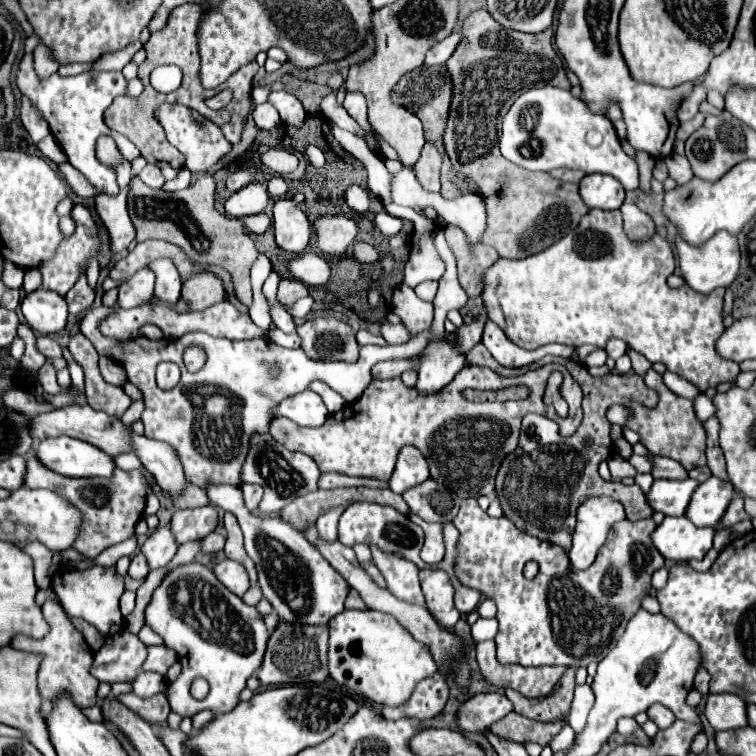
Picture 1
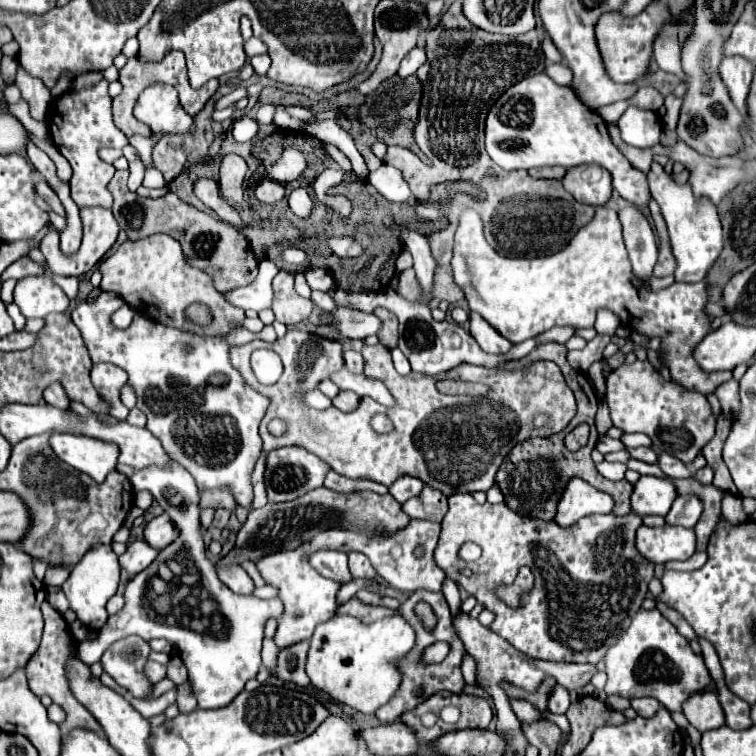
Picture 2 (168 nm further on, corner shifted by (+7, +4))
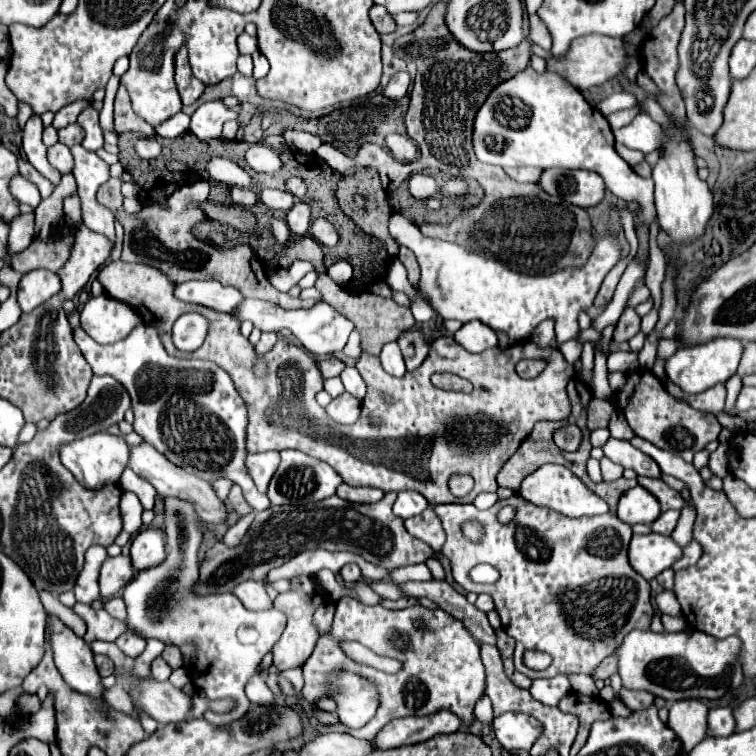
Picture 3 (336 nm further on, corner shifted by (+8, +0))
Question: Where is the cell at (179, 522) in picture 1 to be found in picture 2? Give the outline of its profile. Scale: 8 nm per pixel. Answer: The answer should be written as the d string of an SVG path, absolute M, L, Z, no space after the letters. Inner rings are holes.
M159 515L155 519L151 519L147 525L145 525L145 541L153 547L153 549L163 549L167 547L169 543L173 543L173 539L177 537L177 529L175 525L171 523L171 519L167 515Z

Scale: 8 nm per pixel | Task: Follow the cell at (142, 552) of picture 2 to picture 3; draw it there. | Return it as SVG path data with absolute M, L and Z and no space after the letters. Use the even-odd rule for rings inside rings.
M122 553L118 557L108 557L104 561L102 571L100 571L102 599L106 599L110 595L116 595L122 587L126 587L132 581L134 575L136 575L136 571L132 567L132 561L130 561L128 553Z

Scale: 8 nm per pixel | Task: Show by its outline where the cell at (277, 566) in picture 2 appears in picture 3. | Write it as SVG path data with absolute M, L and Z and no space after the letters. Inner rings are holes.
M300 575L300 577L290 579L290 589L286 593L280 593L274 599L274 607L284 611L284 615L288 617L288 625L286 625L282 637L278 639L276 647L272 649L276 669L284 671L290 667L300 667L310 657L310 653L314 651L314 645L318 641L318 629L316 629L312 617L314 617L316 609L322 607L324 603L326 603L326 593L320 589L316 577L312 577L312 575Z

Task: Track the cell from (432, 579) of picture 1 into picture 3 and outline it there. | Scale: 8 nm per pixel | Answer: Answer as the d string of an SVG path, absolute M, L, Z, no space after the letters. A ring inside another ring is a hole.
M352 597L340 599L330 631L320 635L314 653L302 667L304 699L322 699L326 689L326 675L340 667L372 679L380 691L380 707L376 711L376 717L362 729L350 729L350 735L362 739L374 739L378 731L392 719L426 715L438 709L448 709L462 717L464 725L470 725L474 703L484 693L484 665L480 663L480 645L468 637L464 627L460 627L460 623L456 623L450 615L444 615L440 609L428 609L424 605L414 605L402 611L388 611L382 605L370 607ZM416 617L422 619L430 631L416 631L412 627L412 619ZM342 641L358 641L372 649L376 655L386 655L402 661L404 667L396 675L388 675L374 667L360 665L342 651Z

